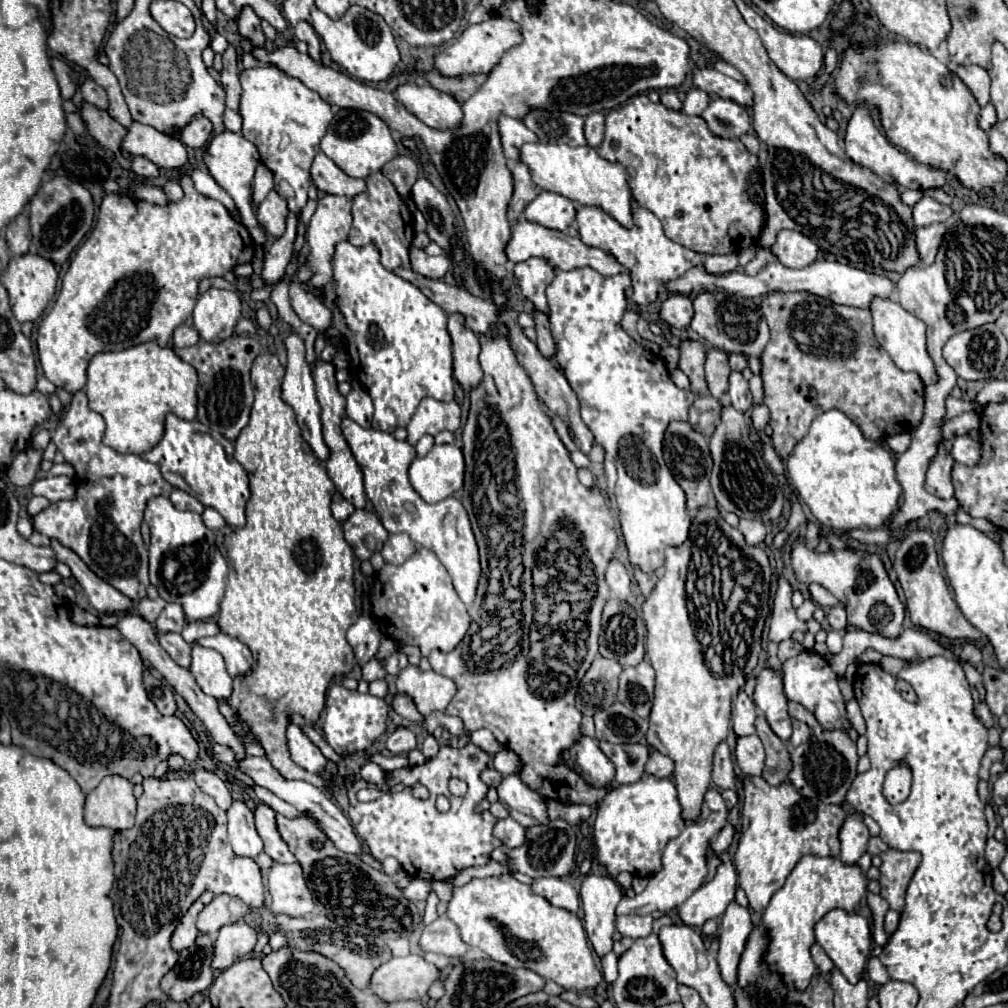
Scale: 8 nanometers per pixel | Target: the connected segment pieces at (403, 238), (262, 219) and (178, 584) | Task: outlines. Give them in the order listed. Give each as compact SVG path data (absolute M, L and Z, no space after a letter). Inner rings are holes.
M371 174L365 178L367 190L353 198L353 226L349 233L349 242L353 246L375 244L381 252L381 264L387 270L397 266L409 266L409 246L413 240L413 218L397 194L395 186L381 174Z
M271 190L269 196L257 208L257 220L267 234L279 238L285 232L285 218L287 218L287 202L275 190Z
M157 496L145 508L145 522L151 528L149 576L159 596L183 606L189 620L209 620L219 612L229 566L215 546L215 534L203 524L197 512L177 510L169 498Z

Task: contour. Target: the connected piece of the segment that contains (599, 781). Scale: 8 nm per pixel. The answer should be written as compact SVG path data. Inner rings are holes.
M581 736L571 748L567 748L563 752L563 764L595 788L605 788L615 778L613 762L599 750L593 738Z

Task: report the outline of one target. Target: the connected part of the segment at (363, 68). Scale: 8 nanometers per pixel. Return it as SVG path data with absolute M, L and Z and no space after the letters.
M351 6L347 14L341 20L331 20L321 10L311 10L311 26L325 42L331 60L347 70L347 74L355 76L361 82L381 82L391 76L395 70L395 64L399 62L399 50L393 38L391 28L385 24L385 20L379 14L373 14L365 8Z

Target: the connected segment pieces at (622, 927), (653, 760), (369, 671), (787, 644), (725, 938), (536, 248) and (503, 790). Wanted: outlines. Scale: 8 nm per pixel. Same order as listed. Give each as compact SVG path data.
M623 914L615 918L615 930L623 936L631 936L631 938L641 938L641 936L649 936L651 934L651 924L653 918L651 916L631 916L631 914Z
M651 750L647 766L645 766L645 774L657 776L657 778L667 778L673 774L673 760L669 756L663 756L661 752Z
M371 658L363 668L361 668L362 679L372 682L377 679L385 678L385 664L379 658Z
M788 639L779 643L778 647L778 657L784 662L790 657L800 654L804 650L803 646L792 639Z
M735 900L727 906L721 924L719 924L719 954L717 962L721 968L721 976L727 984L735 984L735 968L739 964L739 956L743 952L743 944L753 928L751 910L743 908Z
M519 220L513 224L511 228L511 240L509 244L505 246L505 254L507 254L507 260L511 262L525 262L529 258L543 258L547 264L551 264L553 268L557 270L577 270L577 268L593 268L597 270L599 274L603 276L613 276L613 274L619 274L619 272L627 272L621 264L617 264L609 254L597 250L597 248L587 248L581 238L571 238L559 230L551 230L551 228L545 228L537 222L529 222L529 220Z
M509 774L497 786L499 802L509 810L511 818L517 820L521 826L531 828L537 824L547 826L547 806L539 792L529 788L517 774Z

